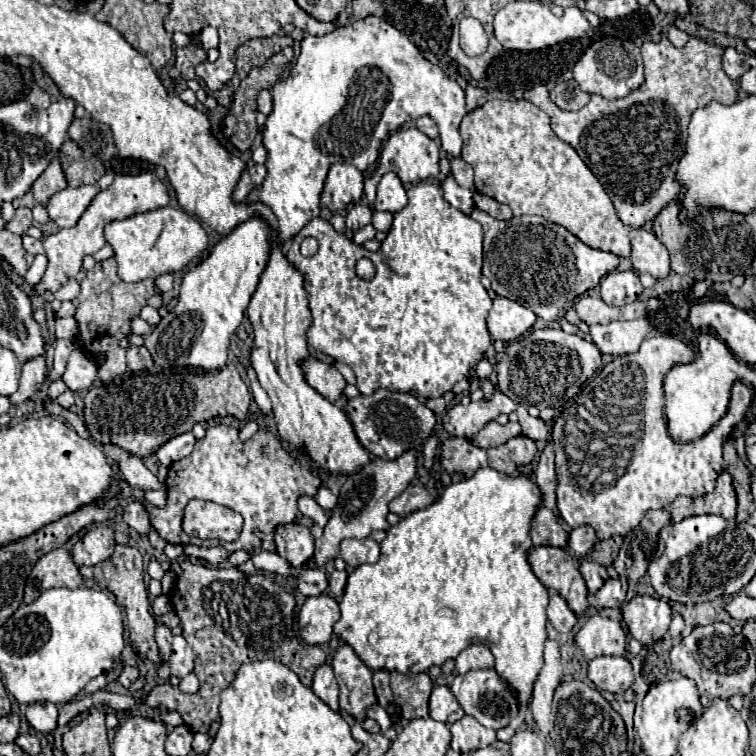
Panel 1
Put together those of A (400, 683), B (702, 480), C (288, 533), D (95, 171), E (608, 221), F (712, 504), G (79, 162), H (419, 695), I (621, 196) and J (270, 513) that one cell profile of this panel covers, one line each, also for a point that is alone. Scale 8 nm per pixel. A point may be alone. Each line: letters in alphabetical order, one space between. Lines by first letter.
A H
B
C
D G
E
F
I
J

